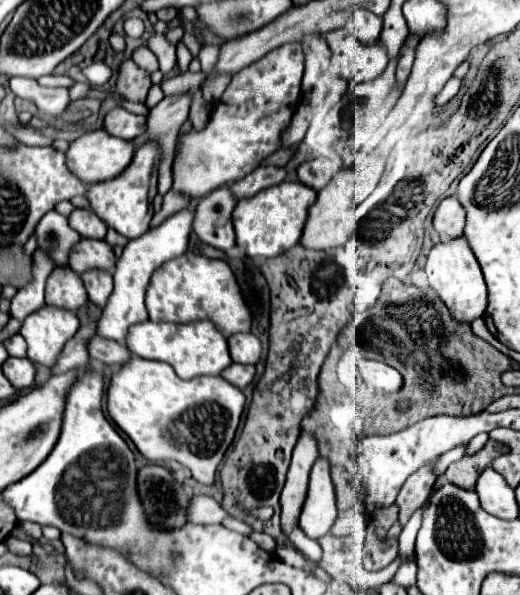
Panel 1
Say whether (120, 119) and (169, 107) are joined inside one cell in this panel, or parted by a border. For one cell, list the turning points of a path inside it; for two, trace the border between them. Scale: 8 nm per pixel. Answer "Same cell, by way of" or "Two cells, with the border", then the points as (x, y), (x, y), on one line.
Two cells, with the border (134, 142), (136, 142), (136, 140), (139, 140), (140, 138), (143, 138), (144, 136), (147, 136), (148, 125), (146, 117)

